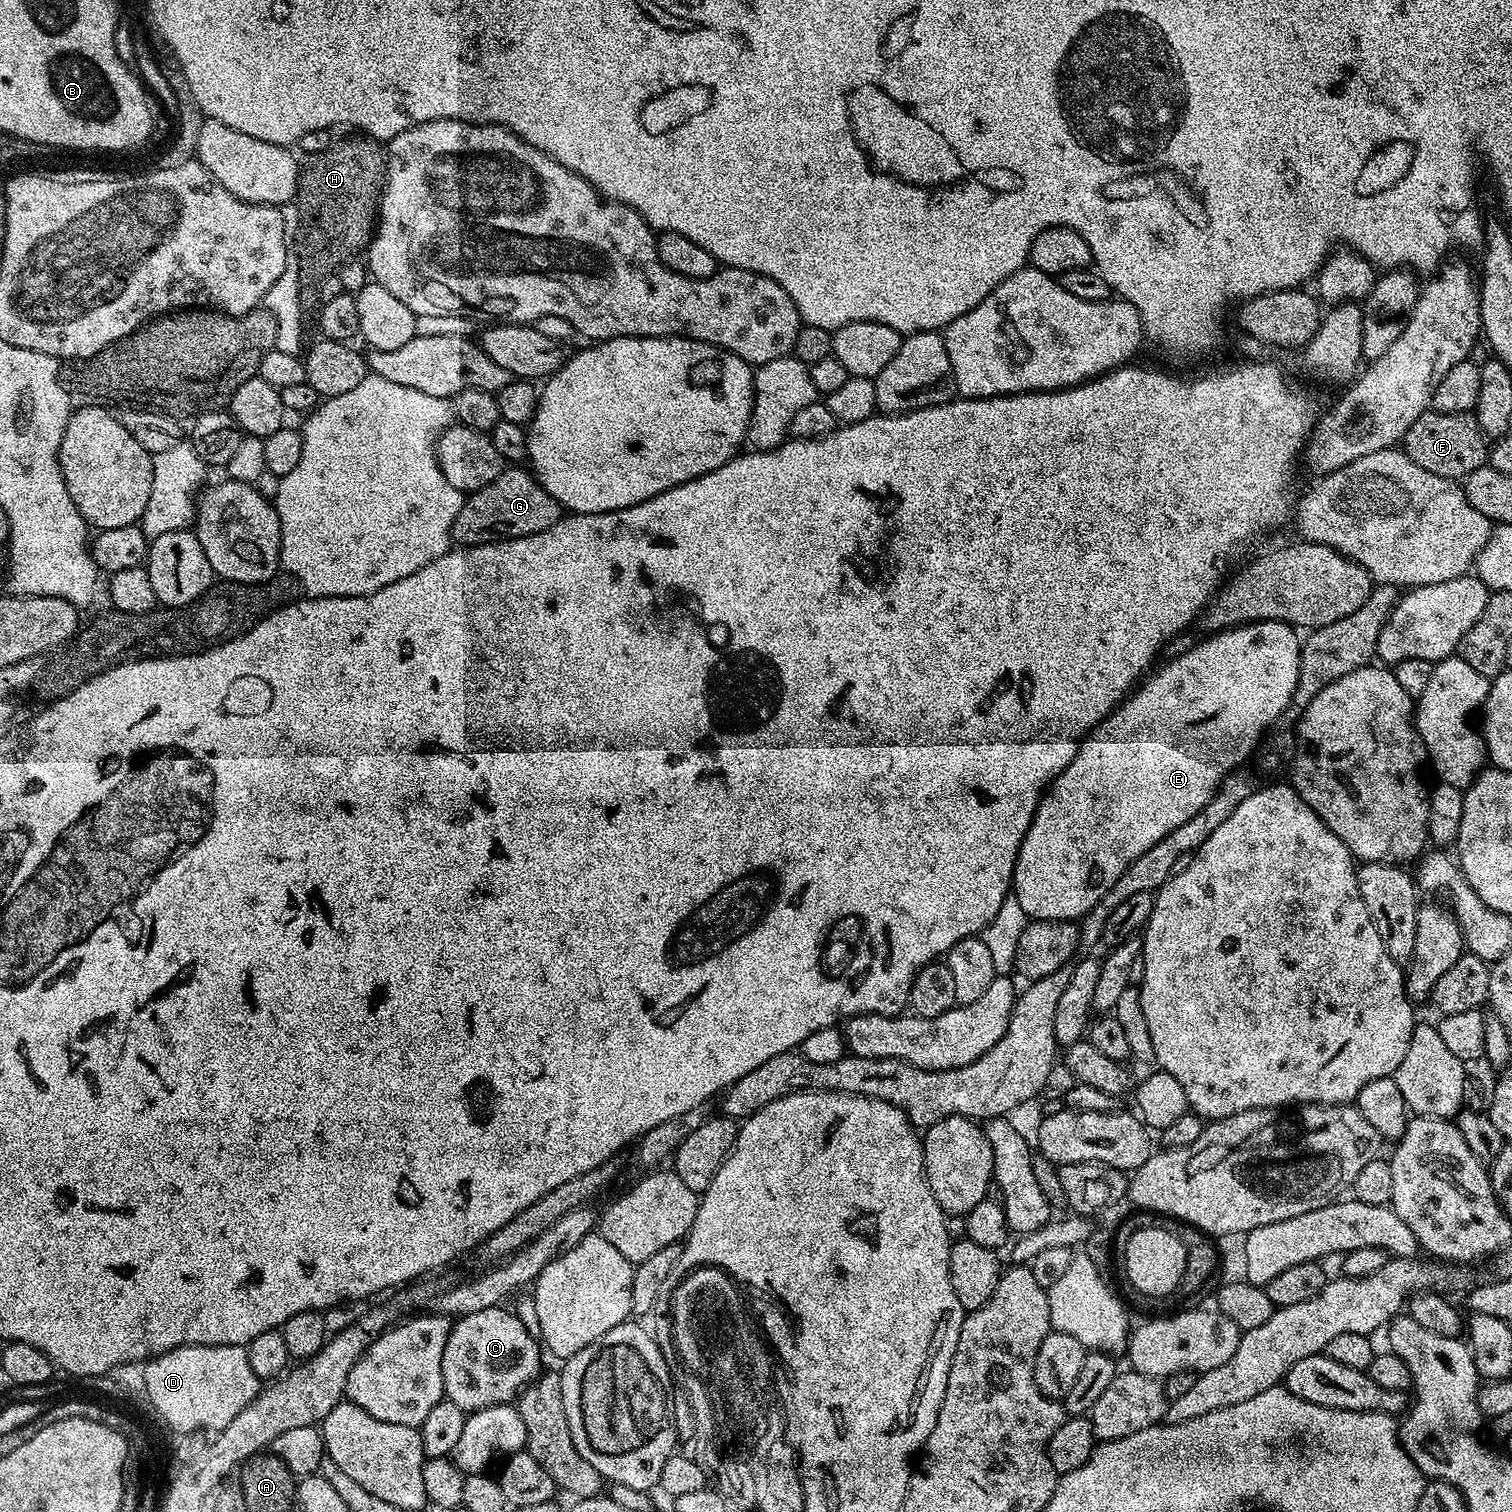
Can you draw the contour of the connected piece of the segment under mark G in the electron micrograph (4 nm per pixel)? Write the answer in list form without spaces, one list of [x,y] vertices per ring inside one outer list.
[[[508,466],[482,490],[467,493],[458,518],[454,518],[452,539],[457,545],[491,544],[494,540],[513,540],[519,536],[550,530],[562,518],[558,501],[550,498],[536,477],[524,466]]]

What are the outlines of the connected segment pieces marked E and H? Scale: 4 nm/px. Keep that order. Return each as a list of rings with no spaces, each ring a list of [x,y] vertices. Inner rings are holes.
[[[1259,620],[1257,624],[1241,624],[1209,635],[1204,638],[1208,640],[1186,649],[1181,656],[1174,657],[1169,664],[1162,665],[1161,663],[1097,728],[1092,729],[1081,740],[1074,762],[1070,762],[1070,766],[1066,766],[1066,770],[1062,770],[1062,774],[1058,774],[1055,782],[1048,785],[1047,792],[1041,795],[1040,804],[1030,822],[1030,830],[1026,830],[1026,838],[1022,838],[1016,855],[1011,891],[1016,897],[1018,906],[1022,906],[1022,910],[1027,914],[1029,921],[1079,921],[1107,894],[1110,886],[1114,886],[1114,882],[1118,882],[1118,878],[1126,874],[1130,862],[1142,858],[1146,850],[1150,850],[1155,844],[1162,842],[1162,838],[1178,830],[1178,826],[1186,826],[1186,822],[1190,822],[1190,818],[1194,818],[1198,810],[1202,810],[1212,801],[1224,779],[1241,767],[1257,751],[1268,729],[1273,727],[1276,719],[1283,716],[1287,710],[1290,698],[1298,686],[1302,640],[1301,637],[1296,636],[1299,636],[1297,629],[1291,624],[1284,624],[1281,620]]]
[[[352,134],[349,140],[337,139],[327,150],[315,153],[309,160],[312,161],[301,167],[300,181],[296,183],[294,260],[301,289],[316,290],[322,282],[326,282],[328,276],[335,276],[337,268],[355,261],[371,242],[380,211],[380,195],[384,193],[388,157],[385,145],[381,141],[373,140],[372,137],[363,134]]]

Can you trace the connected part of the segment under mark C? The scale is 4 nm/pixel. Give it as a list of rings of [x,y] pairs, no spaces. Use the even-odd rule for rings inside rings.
[[[497,1306],[461,1316],[453,1323],[450,1338],[446,1338],[446,1350],[442,1350],[444,1394],[466,1414],[499,1404],[512,1404],[541,1375],[541,1341],[531,1327],[528,1329],[506,1309]]]

